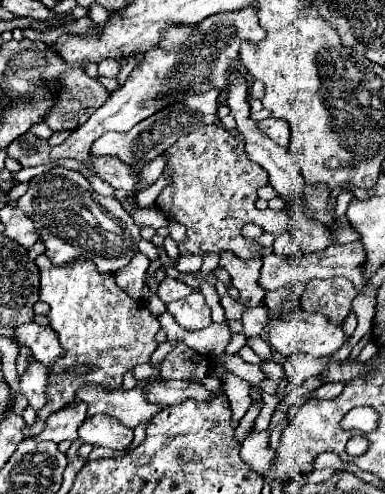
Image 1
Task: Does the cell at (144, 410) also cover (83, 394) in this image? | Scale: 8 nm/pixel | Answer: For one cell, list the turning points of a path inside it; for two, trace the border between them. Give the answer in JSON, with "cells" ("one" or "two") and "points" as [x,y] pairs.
{"cells":"one","points":[[114,400]]}

